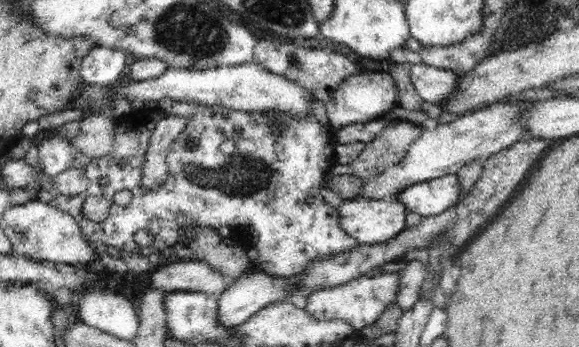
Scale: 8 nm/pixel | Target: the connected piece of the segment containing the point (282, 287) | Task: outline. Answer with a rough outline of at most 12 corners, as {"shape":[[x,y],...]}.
{"shape":[[263,271],[232,280],[218,322],[236,328],[269,302],[286,300],[297,276]]}

